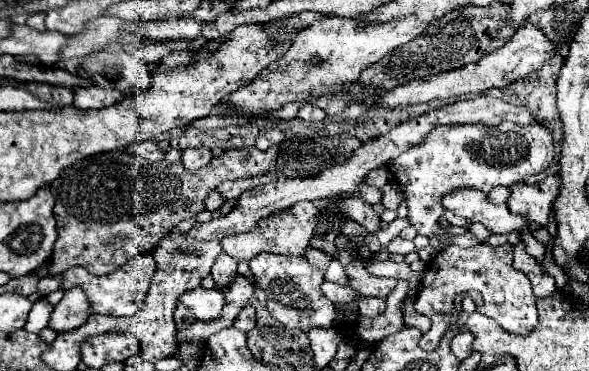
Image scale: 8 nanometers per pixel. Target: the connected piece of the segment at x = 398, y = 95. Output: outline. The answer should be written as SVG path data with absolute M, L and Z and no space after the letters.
M525 23L515 31L515 35L501 49L497 49L489 55L483 55L477 63L469 63L459 69L429 75L425 79L417 79L407 85L395 87L393 91L377 91L379 105L405 107L405 105L415 105L415 103L427 103L431 99L449 99L449 97L459 97L459 95L467 95L467 93L479 93L479 91L485 91L491 87L505 87L505 85L513 83L515 79L525 77L527 73L539 69L545 61L549 61L555 55L555 49L557 49L555 43L551 43L543 35L543 31L539 31L531 23Z

